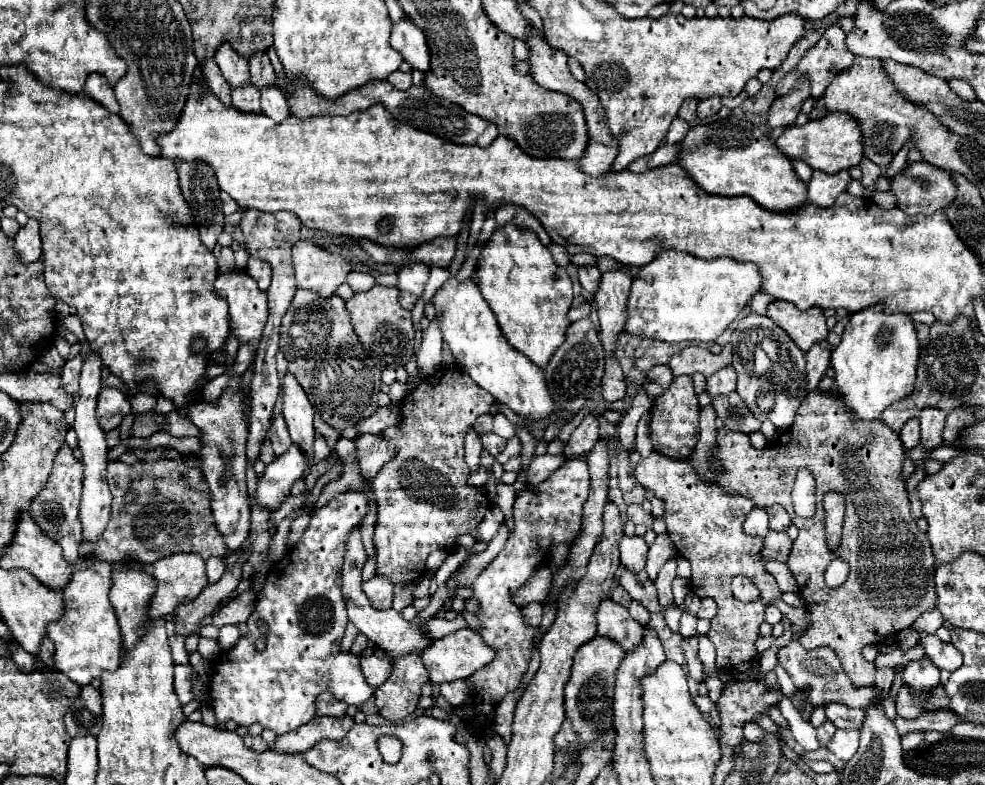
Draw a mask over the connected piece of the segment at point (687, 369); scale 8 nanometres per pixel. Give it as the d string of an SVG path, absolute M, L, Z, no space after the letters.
M726 344L720 354L712 354L712 352L698 348L698 346L688 346L670 358L670 370L674 376L682 376L682 374L692 376L694 372L700 372L708 378L714 372L718 372L730 364L732 364L730 344Z

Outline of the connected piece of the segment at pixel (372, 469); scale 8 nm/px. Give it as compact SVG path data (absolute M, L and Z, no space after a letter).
M362 434L356 440L358 462L366 480L372 480L386 462L396 456L396 444L386 440L382 434Z

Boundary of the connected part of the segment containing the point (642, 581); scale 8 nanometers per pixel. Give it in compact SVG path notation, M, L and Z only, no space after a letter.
M622 568L620 572L620 586L630 594L632 600L640 602L648 612L658 612L658 614L666 614L666 610L658 604L656 598L656 586L654 582L646 576L646 572L630 572L626 568Z

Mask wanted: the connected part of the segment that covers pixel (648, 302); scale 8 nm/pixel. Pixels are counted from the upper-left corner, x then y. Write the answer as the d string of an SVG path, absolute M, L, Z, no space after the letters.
M666 250L660 256L656 256L650 264L642 266L638 278L632 282L632 290L628 298L626 332L634 336L646 336L652 340L658 338L668 344L684 342L684 340L714 342L748 306L752 296L760 292L760 286L762 286L762 276L756 264L742 264L726 256L718 256L714 260L698 260L696 256L690 256L686 252Z

